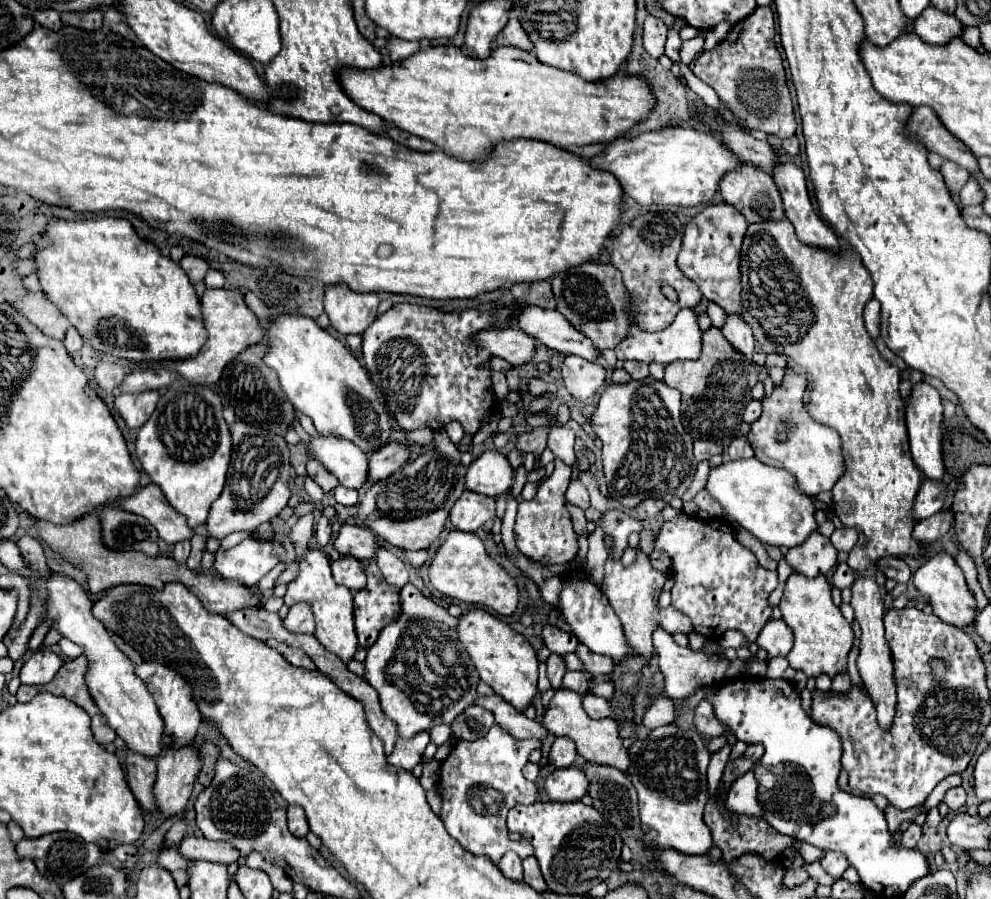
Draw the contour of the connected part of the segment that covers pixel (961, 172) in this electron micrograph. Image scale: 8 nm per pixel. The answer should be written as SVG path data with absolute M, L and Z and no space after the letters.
M944 161L944 165L940 167L940 175L942 175L942 179L944 179L946 189L948 189L952 195L958 193L958 191L966 185L966 181L970 179L970 175L968 175L966 169L962 169L962 167L958 167L956 163L950 163L950 161Z

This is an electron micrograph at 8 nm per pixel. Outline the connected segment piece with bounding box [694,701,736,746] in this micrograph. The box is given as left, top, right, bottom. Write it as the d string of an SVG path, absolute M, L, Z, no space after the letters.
M700 701L694 711L694 727L700 735L706 735L706 737L725 735L730 746L736 743L734 735L722 731L722 727L718 727L718 719L714 719L714 711L712 711L710 703L706 703L706 701Z

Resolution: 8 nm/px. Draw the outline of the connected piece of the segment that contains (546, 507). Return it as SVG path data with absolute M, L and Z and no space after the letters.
M554 459L554 473L540 481L536 495L530 501L522 501L518 507L518 515L516 515L516 527L514 527L514 535L516 535L516 547L520 549L522 555L540 561L540 563L566 563L570 559L576 557L578 551L578 543L576 543L576 533L572 529L572 521L570 521L570 513L564 507L564 493L568 489L570 483L570 467L564 467L564 463L560 459Z

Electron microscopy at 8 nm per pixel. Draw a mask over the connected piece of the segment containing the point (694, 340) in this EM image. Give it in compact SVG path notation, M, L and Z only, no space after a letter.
M628 297L628 303L626 303L626 313L628 313L628 319L630 319L630 329L628 329L628 335L616 345L616 357L620 361L626 361L626 359L636 359L636 361L644 361L644 363L652 363L652 361L658 361L662 365L668 365L672 361L684 361L684 359L698 359L700 355L700 341L702 341L702 331L698 329L698 323L696 323L696 313L692 309L680 309L676 319L662 331L656 331L656 333L650 333L650 331L644 331L638 327L636 323L636 313L634 313L634 301L632 297Z

